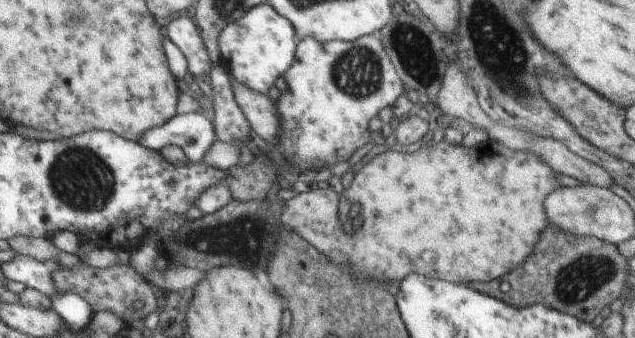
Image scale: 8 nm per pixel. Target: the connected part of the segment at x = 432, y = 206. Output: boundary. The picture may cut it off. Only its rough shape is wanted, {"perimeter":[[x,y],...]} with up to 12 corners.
{"perimeter":[[387,149],[282,219],[356,283],[465,286],[532,255],[559,174],[528,149]]}

